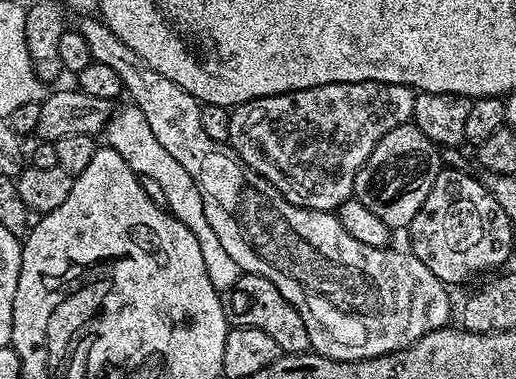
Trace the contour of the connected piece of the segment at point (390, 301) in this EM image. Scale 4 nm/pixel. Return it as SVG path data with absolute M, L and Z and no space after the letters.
M83 17L78 22L77 29L81 33L81 37L85 37L85 41L89 44L92 60L101 65L110 65L116 71L117 77L121 77L123 82L126 98L131 98L128 100L134 107L141 109L141 113L145 113L145 121L149 121L149 129L153 129L153 137L157 137L158 143L185 168L185 173L189 173L189 177L193 177L193 181L199 186L199 192L205 205L205 218L208 219L209 226L213 228L213 233L217 233L217 237L221 240L221 246L228 251L229 257L233 257L233 261L237 261L240 272L260 275L265 277L265 281L273 281L273 285L277 285L281 297L285 297L285 301L289 301L289 305L293 305L293 309L297 309L297 313L301 313L301 321L305 321L305 329L309 329L309 341L311 342L311 351L314 354L324 355L342 363L356 363L362 359L381 357L405 349L416 343L421 337L425 337L425 333L433 333L452 322L451 295L447 292L450 291L448 284L442 283L437 277L433 277L433 273L429 273L429 269L425 269L425 265L421 265L421 261L417 261L417 257L411 254L410 250L391 251L392 249L365 245L361 241L349 237L349 233L345 233L345 229L341 229L338 214L329 211L314 211L308 207L298 207L285 197L281 197L279 190L269 181L265 181L265 177L261 177L253 169L249 169L249 165L245 165L245 161L241 161L241 157L233 148L227 143L213 141L213 137L209 137L205 133L205 128L201 125L201 104L198 99L185 93L185 89L181 89L181 85L173 85L173 81L169 81L169 77L161 77L161 73L157 73L157 69L149 69L149 65L145 65L145 61L141 61L141 57L137 57L137 53L133 53L133 49L129 49L129 45L125 45L125 41L121 41L121 37L117 37L117 33L113 33L113 29L109 29L100 18Z

